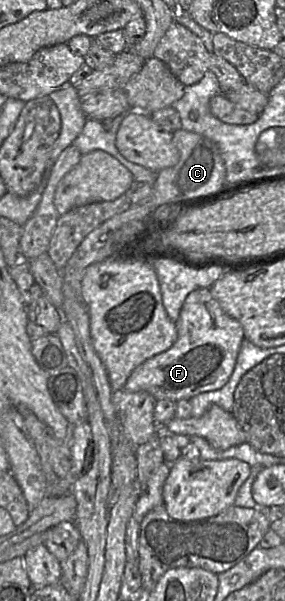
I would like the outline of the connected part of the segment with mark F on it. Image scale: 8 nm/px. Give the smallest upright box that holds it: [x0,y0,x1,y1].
[123,288,242,400]

